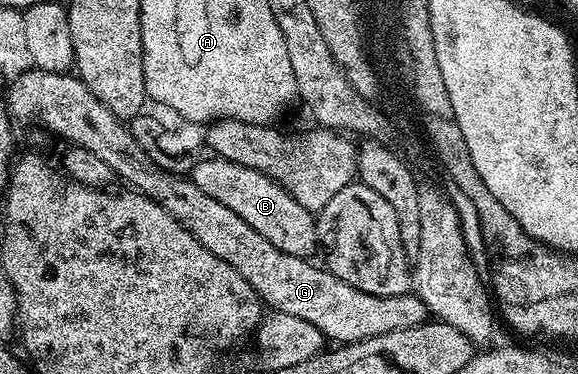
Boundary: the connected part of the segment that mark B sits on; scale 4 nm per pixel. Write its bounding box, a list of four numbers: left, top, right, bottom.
[189,156,318,259]

